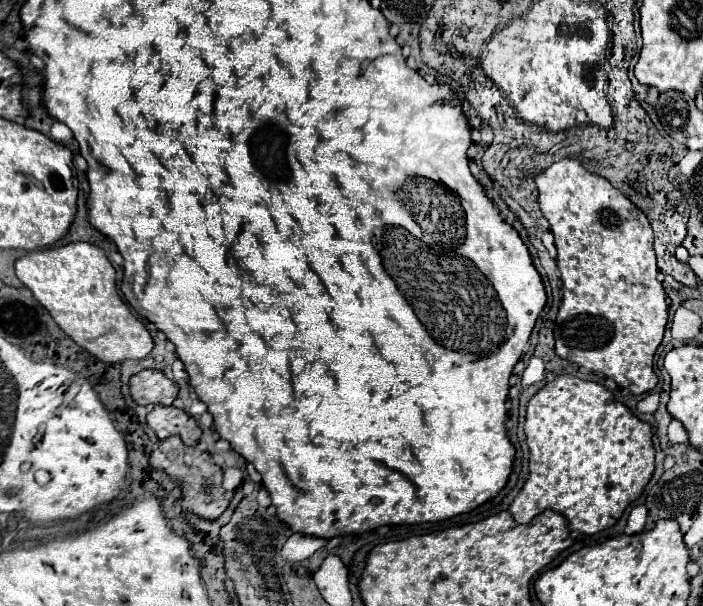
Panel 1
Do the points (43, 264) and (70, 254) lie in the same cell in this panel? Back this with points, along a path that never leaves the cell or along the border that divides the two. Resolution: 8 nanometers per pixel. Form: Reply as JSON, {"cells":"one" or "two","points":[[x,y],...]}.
{"cells":"one","points":[[56,259]]}

